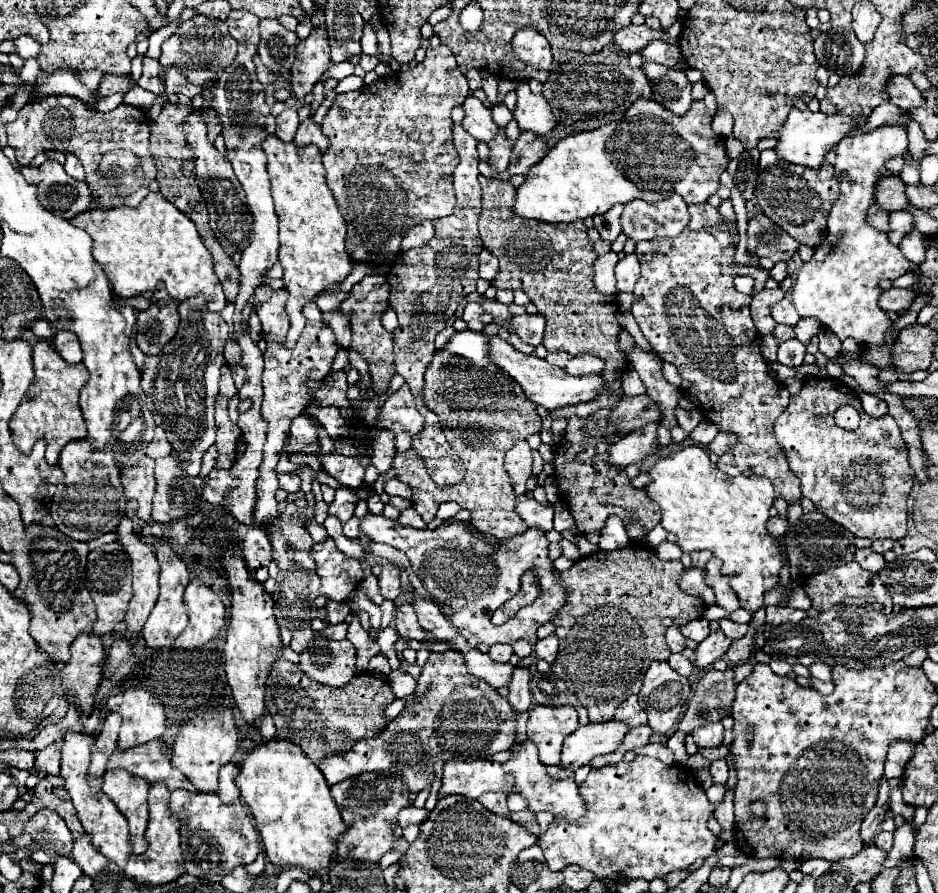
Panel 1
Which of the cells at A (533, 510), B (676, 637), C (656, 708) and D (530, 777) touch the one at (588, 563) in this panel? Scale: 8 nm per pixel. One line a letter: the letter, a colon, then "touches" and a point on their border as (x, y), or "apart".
A: apart
B: touches (664, 636)
C: touches (645, 673)
D: apart

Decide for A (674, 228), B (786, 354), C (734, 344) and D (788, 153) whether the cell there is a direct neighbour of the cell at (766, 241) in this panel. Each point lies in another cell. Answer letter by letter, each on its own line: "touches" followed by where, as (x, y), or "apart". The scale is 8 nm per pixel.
A: apart
B: apart
C: touches (755, 252)
D: apart

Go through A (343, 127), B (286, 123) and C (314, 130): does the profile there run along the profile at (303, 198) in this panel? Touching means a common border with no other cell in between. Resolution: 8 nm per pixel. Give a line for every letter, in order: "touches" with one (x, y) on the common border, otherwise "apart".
A: touches (337, 207)
B: touches (281, 138)
C: touches (308, 144)

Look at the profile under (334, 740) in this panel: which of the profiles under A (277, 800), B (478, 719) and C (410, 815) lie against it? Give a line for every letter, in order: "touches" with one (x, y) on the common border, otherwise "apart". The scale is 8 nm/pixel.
A: touches (300, 747)
B: touches (353, 743)
C: apart

